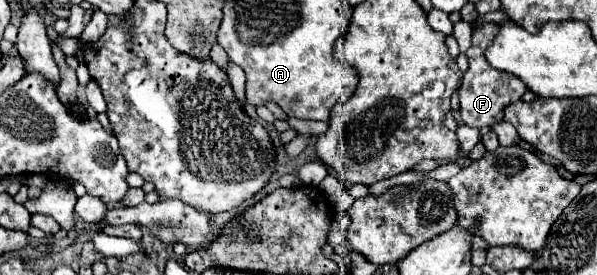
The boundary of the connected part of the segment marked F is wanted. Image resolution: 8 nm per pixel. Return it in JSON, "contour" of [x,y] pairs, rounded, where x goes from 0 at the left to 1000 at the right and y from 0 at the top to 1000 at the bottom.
{"contour":[[[811,84],[807,98],[794,105],[794,120],[791,120],[791,164],[781,185],[787,244],[777,265],[774,309],[767,324],[767,338],[771,338],[771,418],[774,418],[774,440],[781,455],[787,455],[787,462],[797,462],[797,469],[804,469],[811,455],[824,462],[824,455],[838,447],[844,433],[844,389],[854,382],[854,375],[871,367],[871,353],[881,338],[881,316],[874,316],[871,287],[861,287],[861,273],[848,273],[848,258],[834,258],[834,251],[821,244],[821,229],[814,229],[811,185],[824,156],[831,113],[834,113],[831,84]]]}

